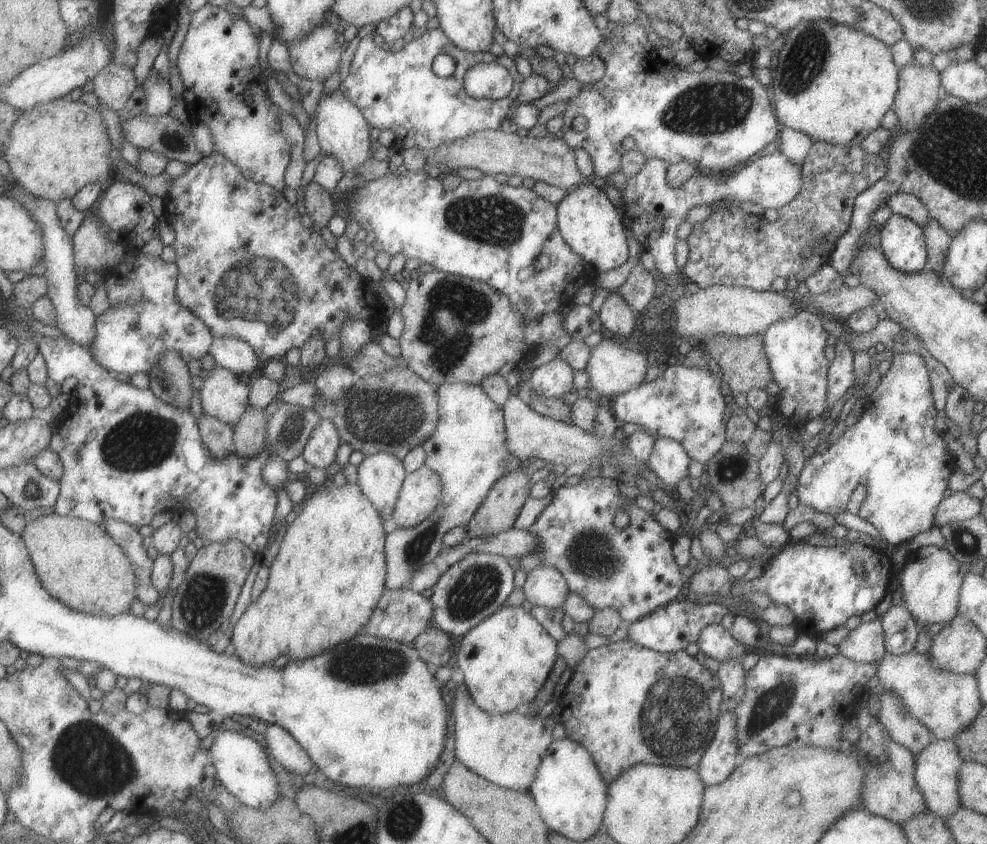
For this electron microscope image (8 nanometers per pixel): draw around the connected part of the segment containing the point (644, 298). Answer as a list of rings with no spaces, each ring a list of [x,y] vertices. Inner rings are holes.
[[[637,261],[629,271],[626,281],[613,292],[621,295],[634,311],[641,313],[654,296],[653,288],[655,288],[653,278],[641,267],[640,261]]]

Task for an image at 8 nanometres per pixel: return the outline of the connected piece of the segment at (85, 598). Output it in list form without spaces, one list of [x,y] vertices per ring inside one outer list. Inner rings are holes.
[[[57,513],[42,514],[27,522],[20,532],[24,544],[31,555],[32,564],[38,575],[38,580],[47,594],[68,606],[71,610],[88,615],[103,615],[114,617],[129,613],[129,606],[136,598],[136,576],[130,560],[122,548],[103,530],[101,525],[77,517],[59,516]]]

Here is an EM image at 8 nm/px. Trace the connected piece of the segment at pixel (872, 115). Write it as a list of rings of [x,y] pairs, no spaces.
[[[826,20],[799,21],[791,30],[788,30],[785,36],[785,42],[779,50],[777,56],[777,68],[775,76],[770,82],[771,92],[773,92],[773,106],[775,106],[775,116],[780,127],[789,127],[790,129],[801,131],[806,134],[813,142],[825,141],[834,145],[845,145],[848,147],[857,146],[870,133],[879,127],[879,122],[883,114],[892,108],[894,96],[898,87],[898,67],[891,60],[891,52],[887,45],[880,40],[874,39],[869,35],[864,35],[861,31],[856,31],[851,27],[835,24]]]

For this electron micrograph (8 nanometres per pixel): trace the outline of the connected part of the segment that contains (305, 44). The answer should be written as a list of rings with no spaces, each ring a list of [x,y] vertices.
[[[326,23],[320,27],[315,27],[302,41],[285,45],[289,54],[292,71],[300,78],[323,80],[333,74],[339,68],[339,58],[344,51],[344,47],[337,42],[337,30],[332,23]]]

